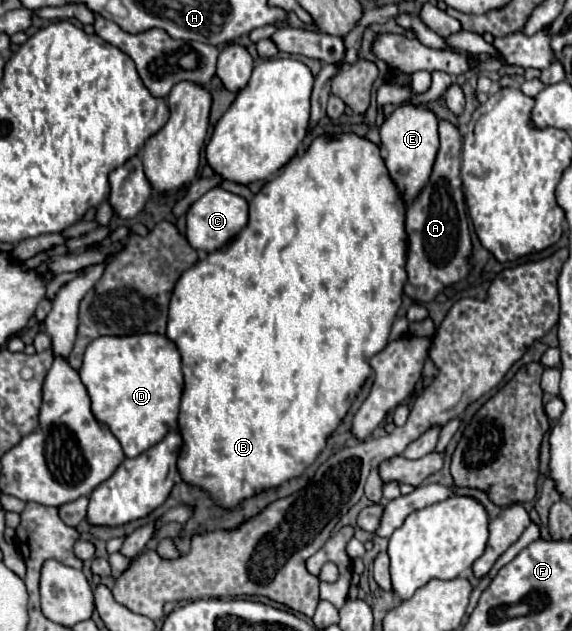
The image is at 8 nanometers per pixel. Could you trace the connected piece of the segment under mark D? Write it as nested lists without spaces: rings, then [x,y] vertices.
[[[101,336],[87,346],[79,376],[91,398],[91,412],[95,420],[111,430],[127,458],[147,452],[177,426],[183,372],[181,356],[167,336]]]

